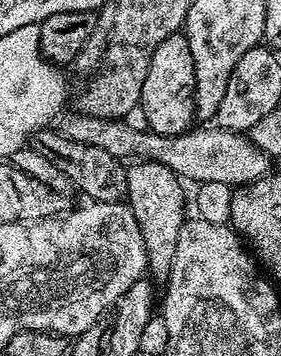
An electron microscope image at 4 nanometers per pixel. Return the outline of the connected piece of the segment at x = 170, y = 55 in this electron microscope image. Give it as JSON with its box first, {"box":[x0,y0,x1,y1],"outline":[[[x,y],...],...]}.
{"box":[140,34,196,135],"outline":[[[185,34],[164,37],[152,53],[152,65],[148,65],[148,77],[144,77],[144,89],[140,112],[146,118],[145,126],[158,135],[182,135],[195,126],[194,90],[196,69],[192,65],[192,49],[188,49]]]}

